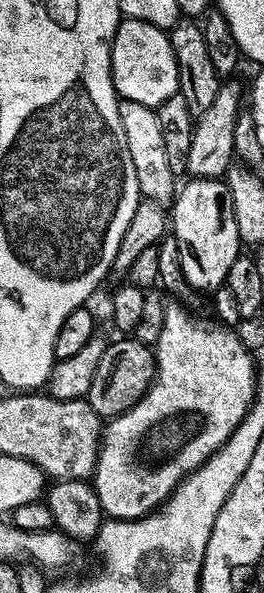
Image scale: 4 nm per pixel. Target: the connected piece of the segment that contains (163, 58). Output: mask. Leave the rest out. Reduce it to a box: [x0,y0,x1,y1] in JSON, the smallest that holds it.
[113,17,178,108]

